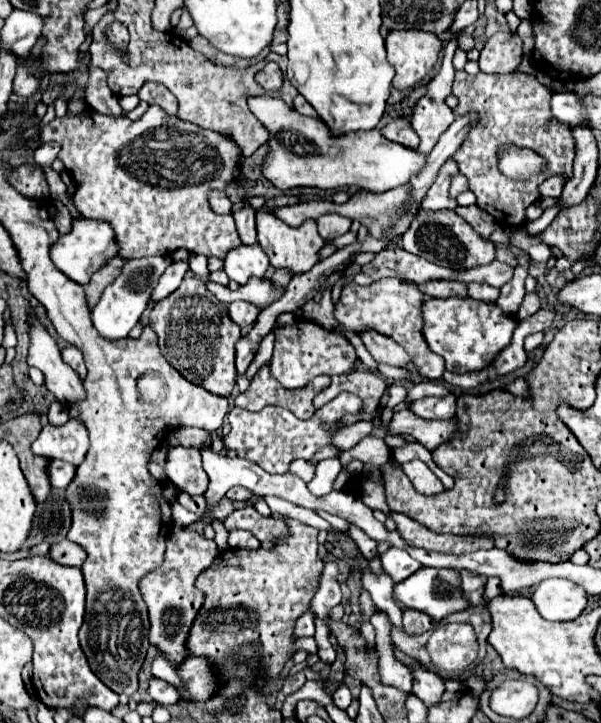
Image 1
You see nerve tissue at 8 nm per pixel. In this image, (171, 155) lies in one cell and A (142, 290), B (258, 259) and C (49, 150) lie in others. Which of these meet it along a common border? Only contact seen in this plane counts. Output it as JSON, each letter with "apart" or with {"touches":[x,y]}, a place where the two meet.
{"A":{"touches":[146,256]},"B":{"touches":[231,251]},"C":{"touches":[56,142]}}

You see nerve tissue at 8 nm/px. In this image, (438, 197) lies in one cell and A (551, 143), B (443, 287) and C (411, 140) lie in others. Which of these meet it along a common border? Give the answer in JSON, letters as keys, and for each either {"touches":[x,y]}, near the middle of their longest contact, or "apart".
{"A":{"touches":[455,164]},"B":"apart","C":"apart"}

